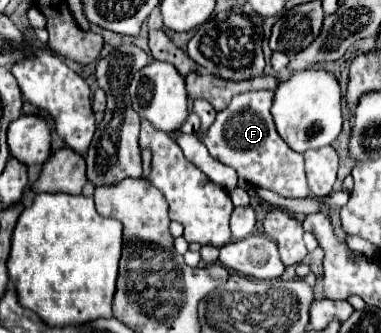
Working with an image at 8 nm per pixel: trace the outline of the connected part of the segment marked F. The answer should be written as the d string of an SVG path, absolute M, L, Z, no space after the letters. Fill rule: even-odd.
M248 91L236 95L232 103L216 115L214 125L200 141L208 147L216 161L236 169L238 177L250 185L274 191L282 197L304 199L310 195L304 175L304 157L292 151L278 135L270 115L272 95L272 91Z

